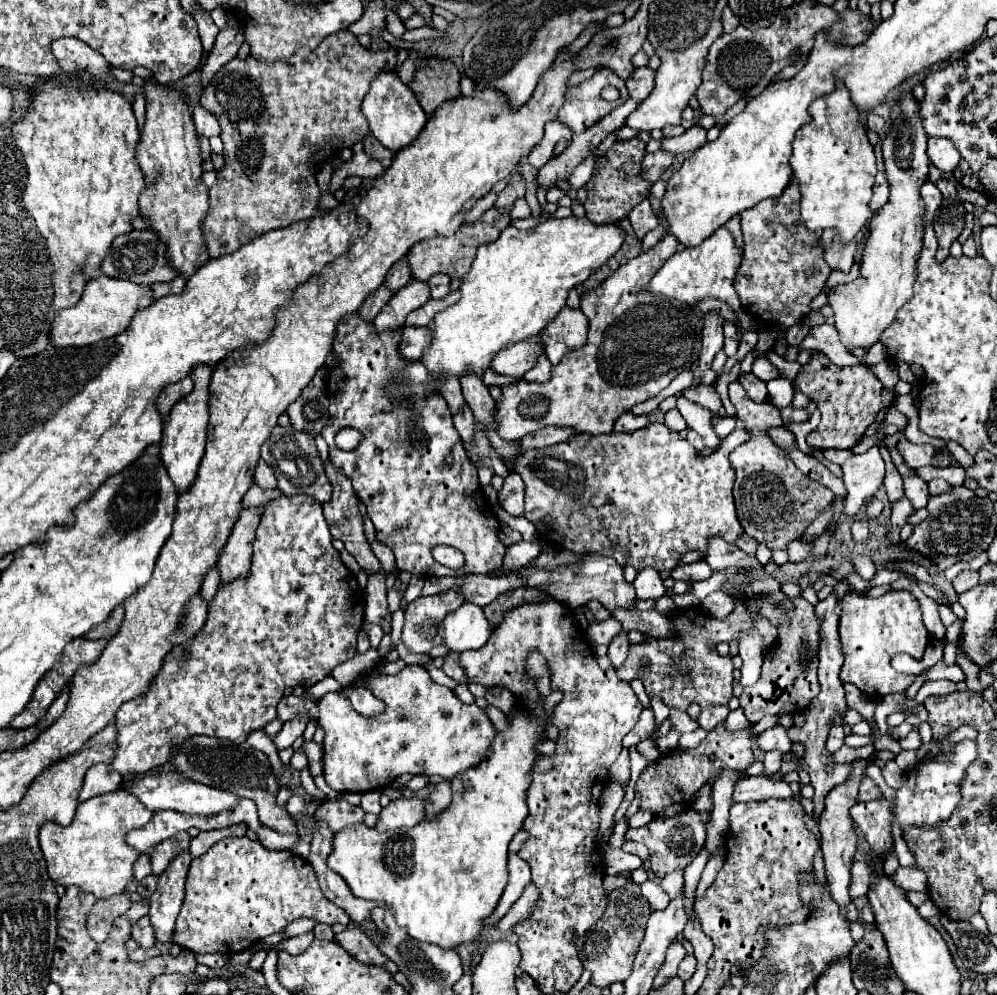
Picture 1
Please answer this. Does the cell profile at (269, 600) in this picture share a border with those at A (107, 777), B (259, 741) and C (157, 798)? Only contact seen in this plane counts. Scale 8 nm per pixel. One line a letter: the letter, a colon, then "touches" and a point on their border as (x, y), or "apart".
A: touches (116, 771)
B: touches (251, 732)
C: touches (140, 776)

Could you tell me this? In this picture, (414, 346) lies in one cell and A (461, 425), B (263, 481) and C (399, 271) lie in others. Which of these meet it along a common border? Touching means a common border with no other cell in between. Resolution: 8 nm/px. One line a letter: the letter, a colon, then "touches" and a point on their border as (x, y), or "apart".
A: apart
B: apart
C: apart

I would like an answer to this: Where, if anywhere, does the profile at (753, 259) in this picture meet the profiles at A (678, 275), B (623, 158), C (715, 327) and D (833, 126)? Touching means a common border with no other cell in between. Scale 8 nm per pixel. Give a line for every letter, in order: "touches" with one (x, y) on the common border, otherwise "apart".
A: touches (735, 278)
B: apart
C: apart
D: touches (799, 209)

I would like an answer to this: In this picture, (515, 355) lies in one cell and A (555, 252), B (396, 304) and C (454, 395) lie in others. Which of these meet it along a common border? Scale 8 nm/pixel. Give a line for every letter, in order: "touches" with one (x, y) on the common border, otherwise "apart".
A: touches (511, 344)
B: apart
C: apart

